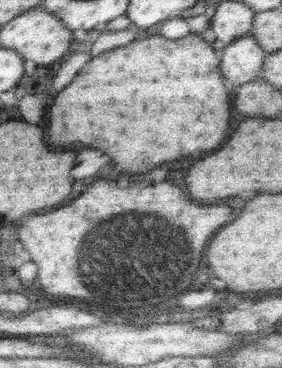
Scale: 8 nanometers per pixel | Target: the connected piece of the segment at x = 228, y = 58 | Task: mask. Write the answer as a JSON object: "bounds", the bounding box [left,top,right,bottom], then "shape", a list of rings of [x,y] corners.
{"bounds":[219,35,266,91],"shape":[[[250,35],[240,37],[219,52],[220,67],[229,91],[259,77],[266,51]]]}

